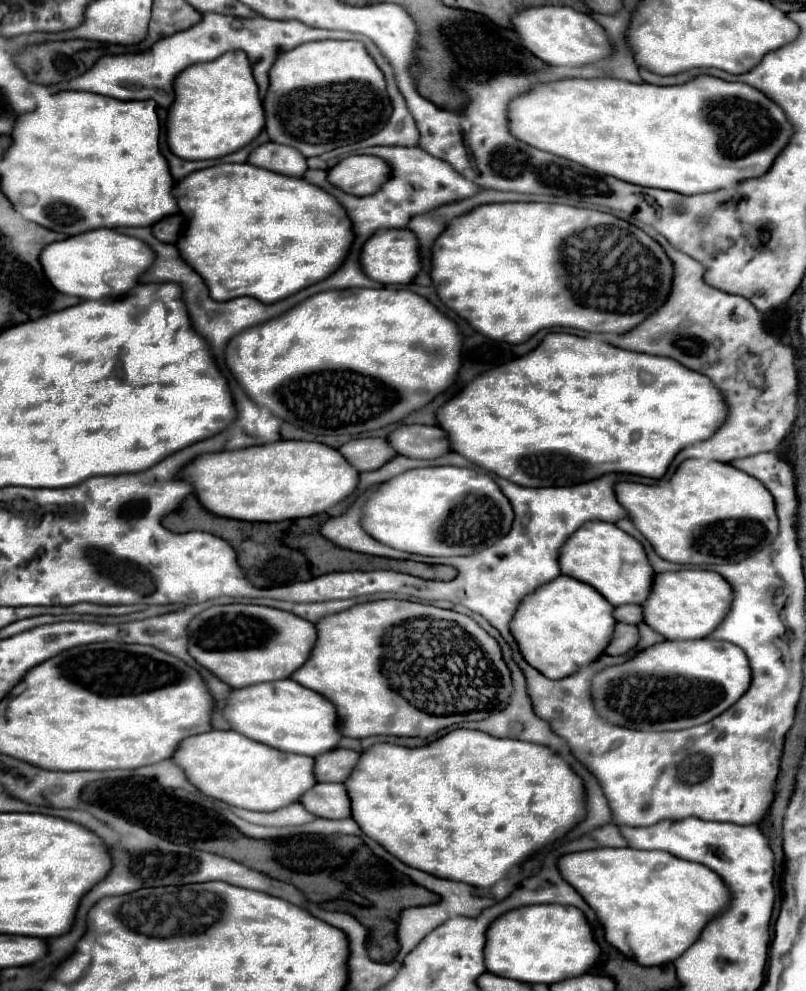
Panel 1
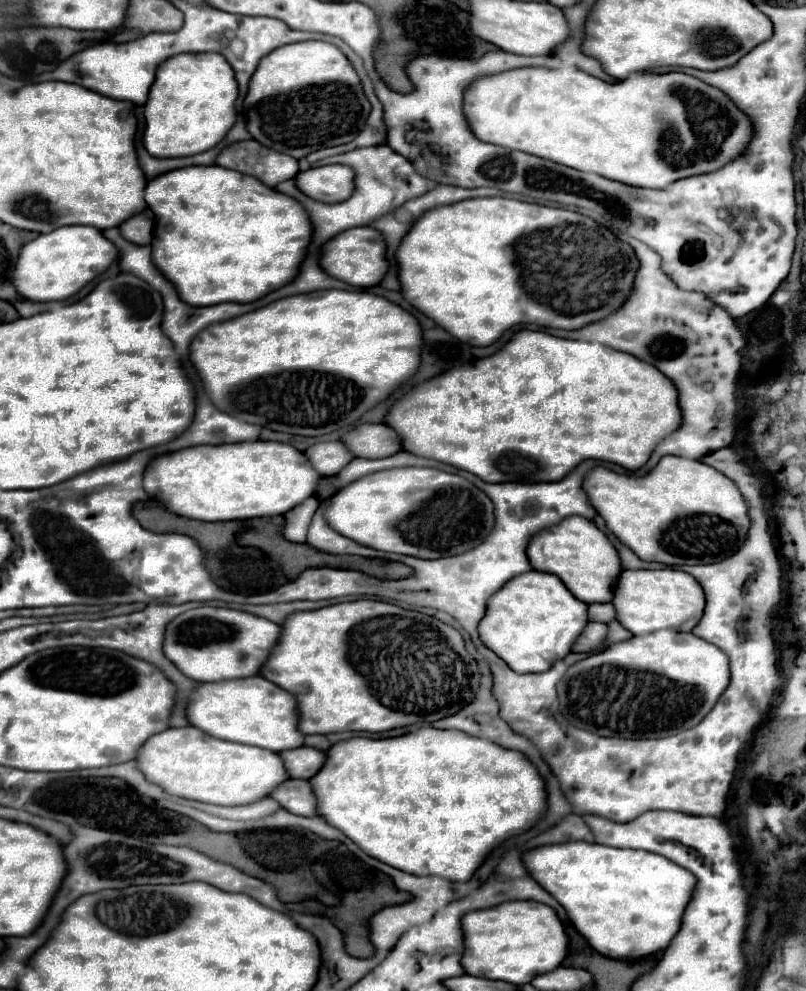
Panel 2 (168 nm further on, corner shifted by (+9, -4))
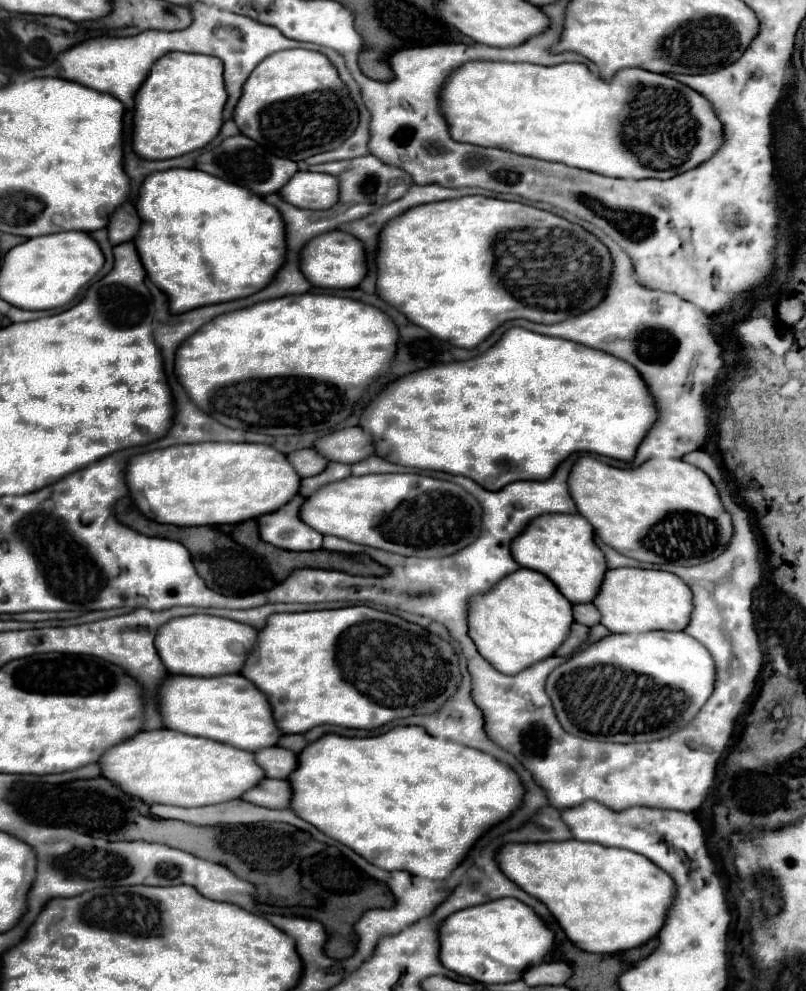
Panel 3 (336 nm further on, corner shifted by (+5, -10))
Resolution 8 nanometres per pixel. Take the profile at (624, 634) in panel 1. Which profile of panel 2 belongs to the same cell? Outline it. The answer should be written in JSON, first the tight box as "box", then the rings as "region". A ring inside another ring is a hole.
{"box":[573,622,607,652],"region":[[[589,622],[585,632],[577,638],[573,652],[593,652],[605,642],[605,638],[607,638],[607,626],[597,624],[597,622]]]}

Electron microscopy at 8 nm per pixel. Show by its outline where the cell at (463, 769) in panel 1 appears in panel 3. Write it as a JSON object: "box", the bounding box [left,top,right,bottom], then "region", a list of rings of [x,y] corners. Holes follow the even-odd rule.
{"box":[289,726,521,880],"region":[[[395,726],[379,736],[367,736],[367,738],[345,738],[345,736],[337,736],[337,734],[323,734],[319,740],[311,742],[309,746],[305,746],[299,752],[297,770],[293,770],[293,774],[289,776],[289,784],[291,784],[291,792],[293,792],[291,810],[297,816],[301,816],[305,822],[313,824],[317,830],[325,832],[325,836],[349,846],[359,856],[363,856],[365,860],[369,860],[371,864],[375,864],[383,870],[409,870],[415,876],[429,878],[429,880],[447,878],[461,864],[467,850],[477,842],[477,838],[487,828],[491,828],[499,820],[507,818],[517,808],[517,800],[521,800],[521,782],[517,780],[517,776],[511,768],[505,768],[505,764],[501,764],[499,760],[493,760],[493,756],[489,756],[485,752],[477,752],[475,748],[465,748],[463,744],[429,736],[421,726]]]}

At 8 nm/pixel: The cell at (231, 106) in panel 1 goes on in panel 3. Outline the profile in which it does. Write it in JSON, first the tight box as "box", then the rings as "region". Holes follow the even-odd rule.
{"box":[133,52,227,160],"region":[[[171,52],[157,60],[135,94],[133,150],[147,160],[175,158],[203,148],[223,124],[221,112],[227,102],[221,60],[201,54]]]}

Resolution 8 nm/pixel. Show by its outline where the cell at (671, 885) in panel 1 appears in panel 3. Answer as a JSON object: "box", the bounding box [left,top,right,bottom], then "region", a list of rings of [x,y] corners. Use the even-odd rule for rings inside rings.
{"box":[495,838,675,954],"region":[[[573,838],[563,842],[507,842],[497,850],[495,862],[501,870],[505,870],[505,876],[511,882],[521,886],[529,896],[541,900],[555,916],[567,938],[585,952],[613,954],[641,946],[655,938],[661,930],[665,908],[675,896],[673,880],[649,858],[631,850],[607,848],[595,842],[579,842]]]}

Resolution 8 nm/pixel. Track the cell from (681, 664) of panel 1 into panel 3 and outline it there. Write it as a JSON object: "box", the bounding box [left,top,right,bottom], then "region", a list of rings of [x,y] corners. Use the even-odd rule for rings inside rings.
{"box":[545,630,713,742],"region":[[[657,630],[641,634],[609,634],[589,644],[549,674],[545,692],[553,702],[557,720],[569,734],[601,742],[645,742],[665,738],[687,724],[711,696],[713,680],[713,658],[701,642],[685,632]]]}

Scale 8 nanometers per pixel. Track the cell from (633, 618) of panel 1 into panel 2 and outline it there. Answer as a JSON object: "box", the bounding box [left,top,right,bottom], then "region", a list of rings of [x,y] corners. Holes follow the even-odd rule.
{"box":[589,604,615,622],"region":[[[591,604],[589,606],[589,620],[593,622],[613,622],[615,620],[615,606],[613,604]]]}

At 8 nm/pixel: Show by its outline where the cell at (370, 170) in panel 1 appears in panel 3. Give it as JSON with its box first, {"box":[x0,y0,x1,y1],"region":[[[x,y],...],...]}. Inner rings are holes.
{"box":[279,172,337,208],"region":[[[297,172],[289,184],[279,190],[279,196],[297,208],[331,208],[337,202],[337,180],[329,174]]]}

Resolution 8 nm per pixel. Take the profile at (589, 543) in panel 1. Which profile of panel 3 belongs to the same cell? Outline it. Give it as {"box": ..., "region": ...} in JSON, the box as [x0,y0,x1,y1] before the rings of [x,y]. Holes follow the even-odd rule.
{"box":[511,514,607,604],"region":[[[545,514],[533,518],[525,532],[513,538],[511,552],[519,566],[545,574],[571,604],[591,602],[607,570],[605,558],[593,542],[593,528],[581,514]]]}

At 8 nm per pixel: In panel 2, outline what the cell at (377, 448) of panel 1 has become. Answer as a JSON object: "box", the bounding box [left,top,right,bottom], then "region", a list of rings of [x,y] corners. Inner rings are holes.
{"box":[305,442,355,476],"region":[[[319,442],[305,450],[305,456],[321,476],[339,474],[355,458],[343,442]]]}

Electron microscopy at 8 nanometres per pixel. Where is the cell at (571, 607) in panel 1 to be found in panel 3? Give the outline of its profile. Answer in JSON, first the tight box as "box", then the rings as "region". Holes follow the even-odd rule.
{"box":[467,568,573,674],"region":[[[529,568],[511,572],[511,576],[505,576],[489,592],[473,596],[467,612],[467,628],[477,652],[505,674],[521,672],[521,668],[545,656],[553,656],[567,638],[571,622],[573,614],[569,600],[557,592],[557,586],[549,582],[547,576]]]}

